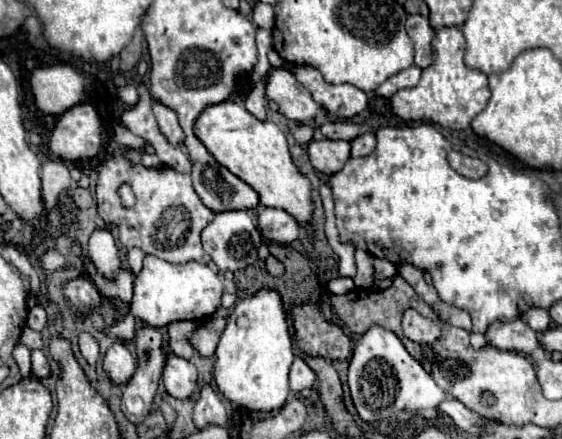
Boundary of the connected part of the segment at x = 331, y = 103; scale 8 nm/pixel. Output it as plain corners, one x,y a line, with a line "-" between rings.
284,64
300,84
312,94
312,98
338,118
352,118
368,106
368,96
352,84
328,84
314,66

